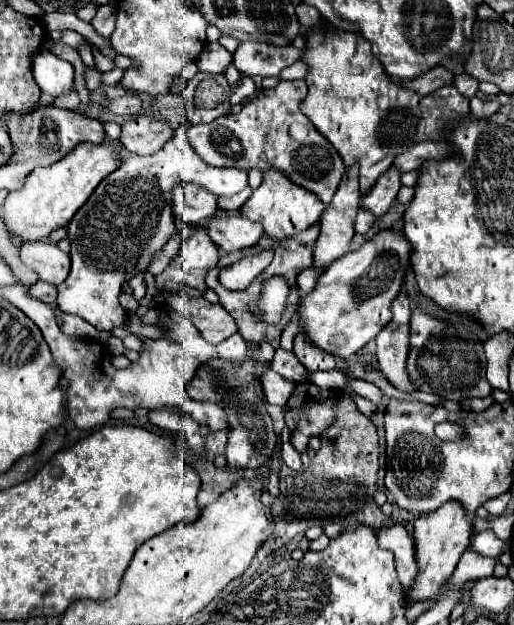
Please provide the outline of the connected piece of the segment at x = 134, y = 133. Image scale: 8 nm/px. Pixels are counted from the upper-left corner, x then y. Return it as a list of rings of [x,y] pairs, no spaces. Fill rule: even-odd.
[[[138,116],[122,124],[120,142],[134,154],[154,154],[164,146],[164,142],[168,142],[170,136],[170,124],[148,116]]]

